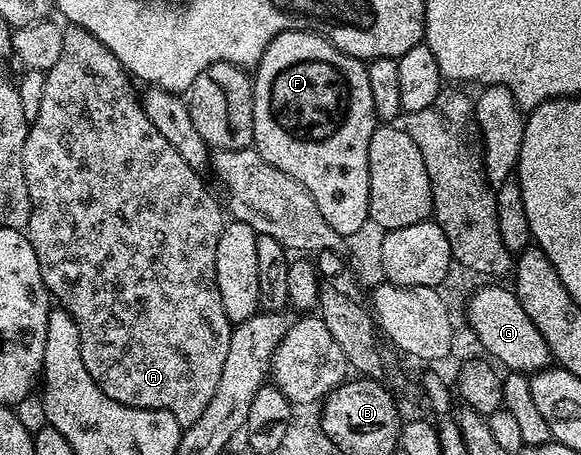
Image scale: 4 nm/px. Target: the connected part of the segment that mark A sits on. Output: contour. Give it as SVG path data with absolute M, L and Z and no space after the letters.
M67 24L63 28L61 58L57 58L57 66L49 69L42 80L43 93L39 96L39 109L33 112L23 147L23 169L31 199L31 217L25 235L37 254L43 285L58 305L77 322L81 362L85 362L89 378L97 382L105 395L113 398L113 402L121 402L130 408L152 408L173 414L180 429L193 426L193 422L205 414L205 406L209 406L213 394L217 394L217 382L221 382L221 369L225 367L225 354L229 354L229 338L233 327L231 319L225 314L225 306L221 306L221 290L217 286L215 269L217 242L221 242L225 223L224 209L219 209L218 202L203 185L204 177L194 172L186 164L185 158L181 158L173 146L169 146L161 130L149 122L140 97L137 92L135 96L131 89L133 80L127 69L96 36L89 34L89 30L76 24Z

